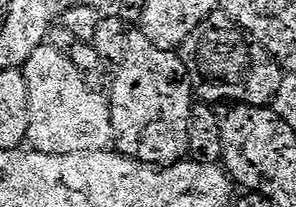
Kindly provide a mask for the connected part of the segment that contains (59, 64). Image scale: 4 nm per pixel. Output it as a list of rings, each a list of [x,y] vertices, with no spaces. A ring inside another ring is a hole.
[[[48,43],[36,56],[25,61],[22,86],[28,91],[26,124],[33,128],[37,137],[50,142],[51,151],[65,154],[65,150],[78,150],[74,136],[85,132],[83,118],[107,119],[110,109],[105,93],[95,92],[80,73],[79,66],[55,46],[55,43]]]

